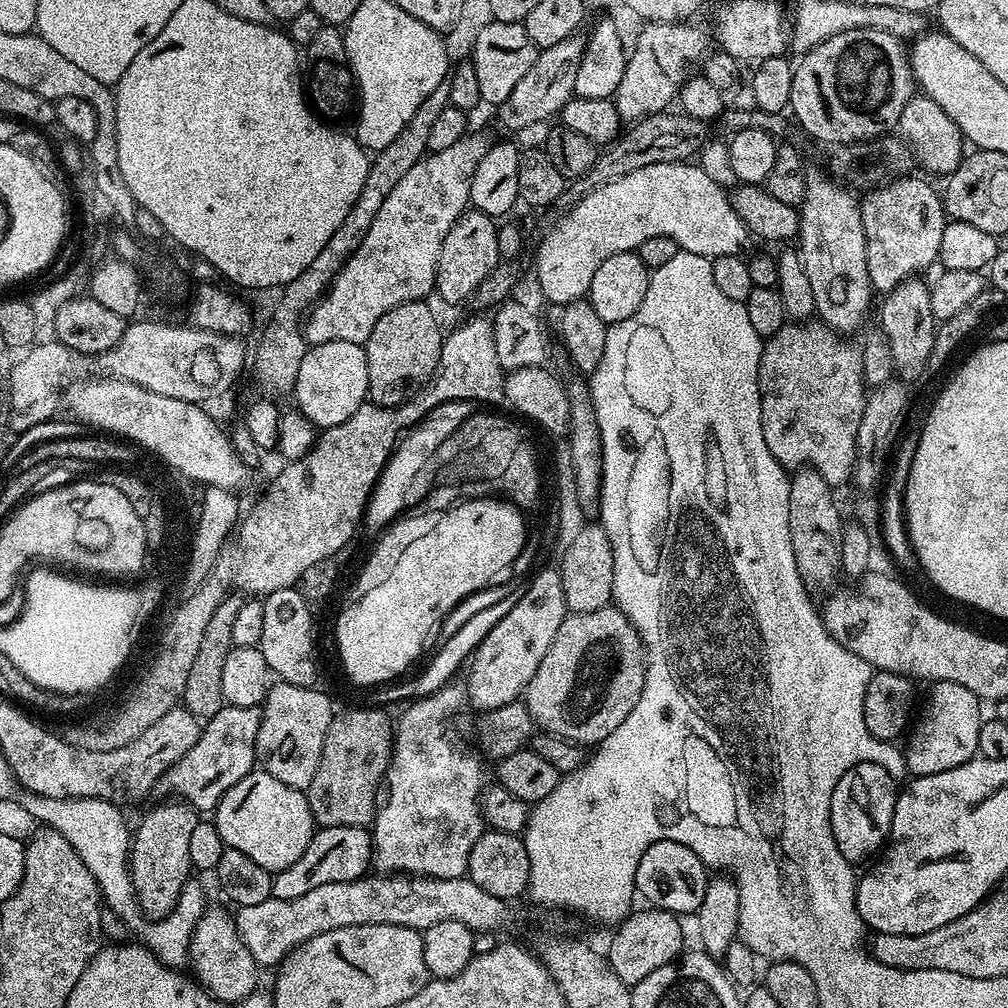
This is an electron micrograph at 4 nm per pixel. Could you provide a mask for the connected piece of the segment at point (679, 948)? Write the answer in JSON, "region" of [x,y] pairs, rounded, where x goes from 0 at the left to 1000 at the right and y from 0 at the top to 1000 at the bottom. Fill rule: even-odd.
{"region":[[[640,900],[640,905],[620,908],[614,914],[615,922],[607,929],[603,937],[601,951],[603,956],[624,978],[637,974],[641,966],[649,966],[657,958],[671,951],[680,943],[679,921],[675,918],[676,910],[670,905],[660,905],[657,901]]]}

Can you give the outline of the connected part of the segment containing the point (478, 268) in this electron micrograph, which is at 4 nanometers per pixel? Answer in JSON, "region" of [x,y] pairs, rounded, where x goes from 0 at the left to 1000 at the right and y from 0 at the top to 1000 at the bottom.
{"region":[[[461,208],[446,224],[446,232],[438,240],[433,265],[432,289],[444,302],[456,302],[467,299],[468,293],[478,284],[486,268],[497,262],[498,255],[494,246],[494,222],[481,210]]]}

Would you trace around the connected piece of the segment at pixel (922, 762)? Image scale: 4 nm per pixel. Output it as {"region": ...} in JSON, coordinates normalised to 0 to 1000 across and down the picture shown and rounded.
{"region":[[[931,675],[922,683],[925,684],[921,687],[921,695],[917,703],[915,698],[899,730],[901,739],[897,742],[897,754],[906,771],[946,764],[946,760],[954,760],[970,747],[970,724],[974,717],[972,691],[962,688],[962,685],[950,677]]]}

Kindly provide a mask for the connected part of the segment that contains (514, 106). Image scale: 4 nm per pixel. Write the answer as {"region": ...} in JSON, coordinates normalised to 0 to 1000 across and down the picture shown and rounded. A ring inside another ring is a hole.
{"region":[[[572,34],[554,42],[545,48],[533,51],[530,65],[522,69],[514,85],[506,89],[506,97],[495,104],[496,123],[504,131],[516,131],[519,127],[528,127],[539,119],[555,116],[562,101],[571,94],[569,81],[573,77],[573,64],[577,62],[580,37]]]}

